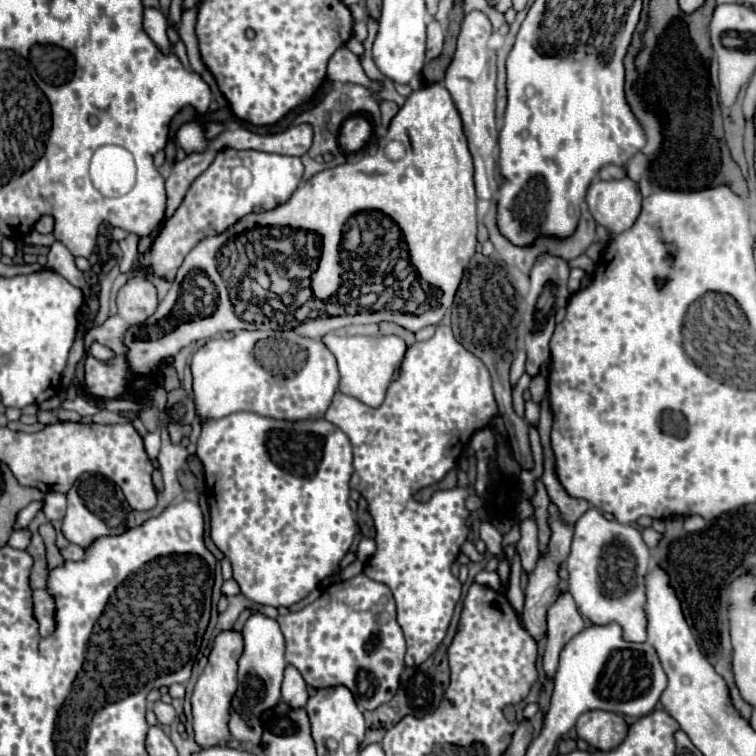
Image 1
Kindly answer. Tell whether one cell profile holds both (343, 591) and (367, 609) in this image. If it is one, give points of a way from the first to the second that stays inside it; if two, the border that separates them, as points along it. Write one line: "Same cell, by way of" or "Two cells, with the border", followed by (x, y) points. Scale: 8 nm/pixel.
Same cell, by way of (365, 594)

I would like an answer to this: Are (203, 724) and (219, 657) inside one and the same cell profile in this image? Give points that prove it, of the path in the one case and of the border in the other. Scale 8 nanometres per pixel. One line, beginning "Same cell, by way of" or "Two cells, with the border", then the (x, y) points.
Same cell, by way of (214, 691)

